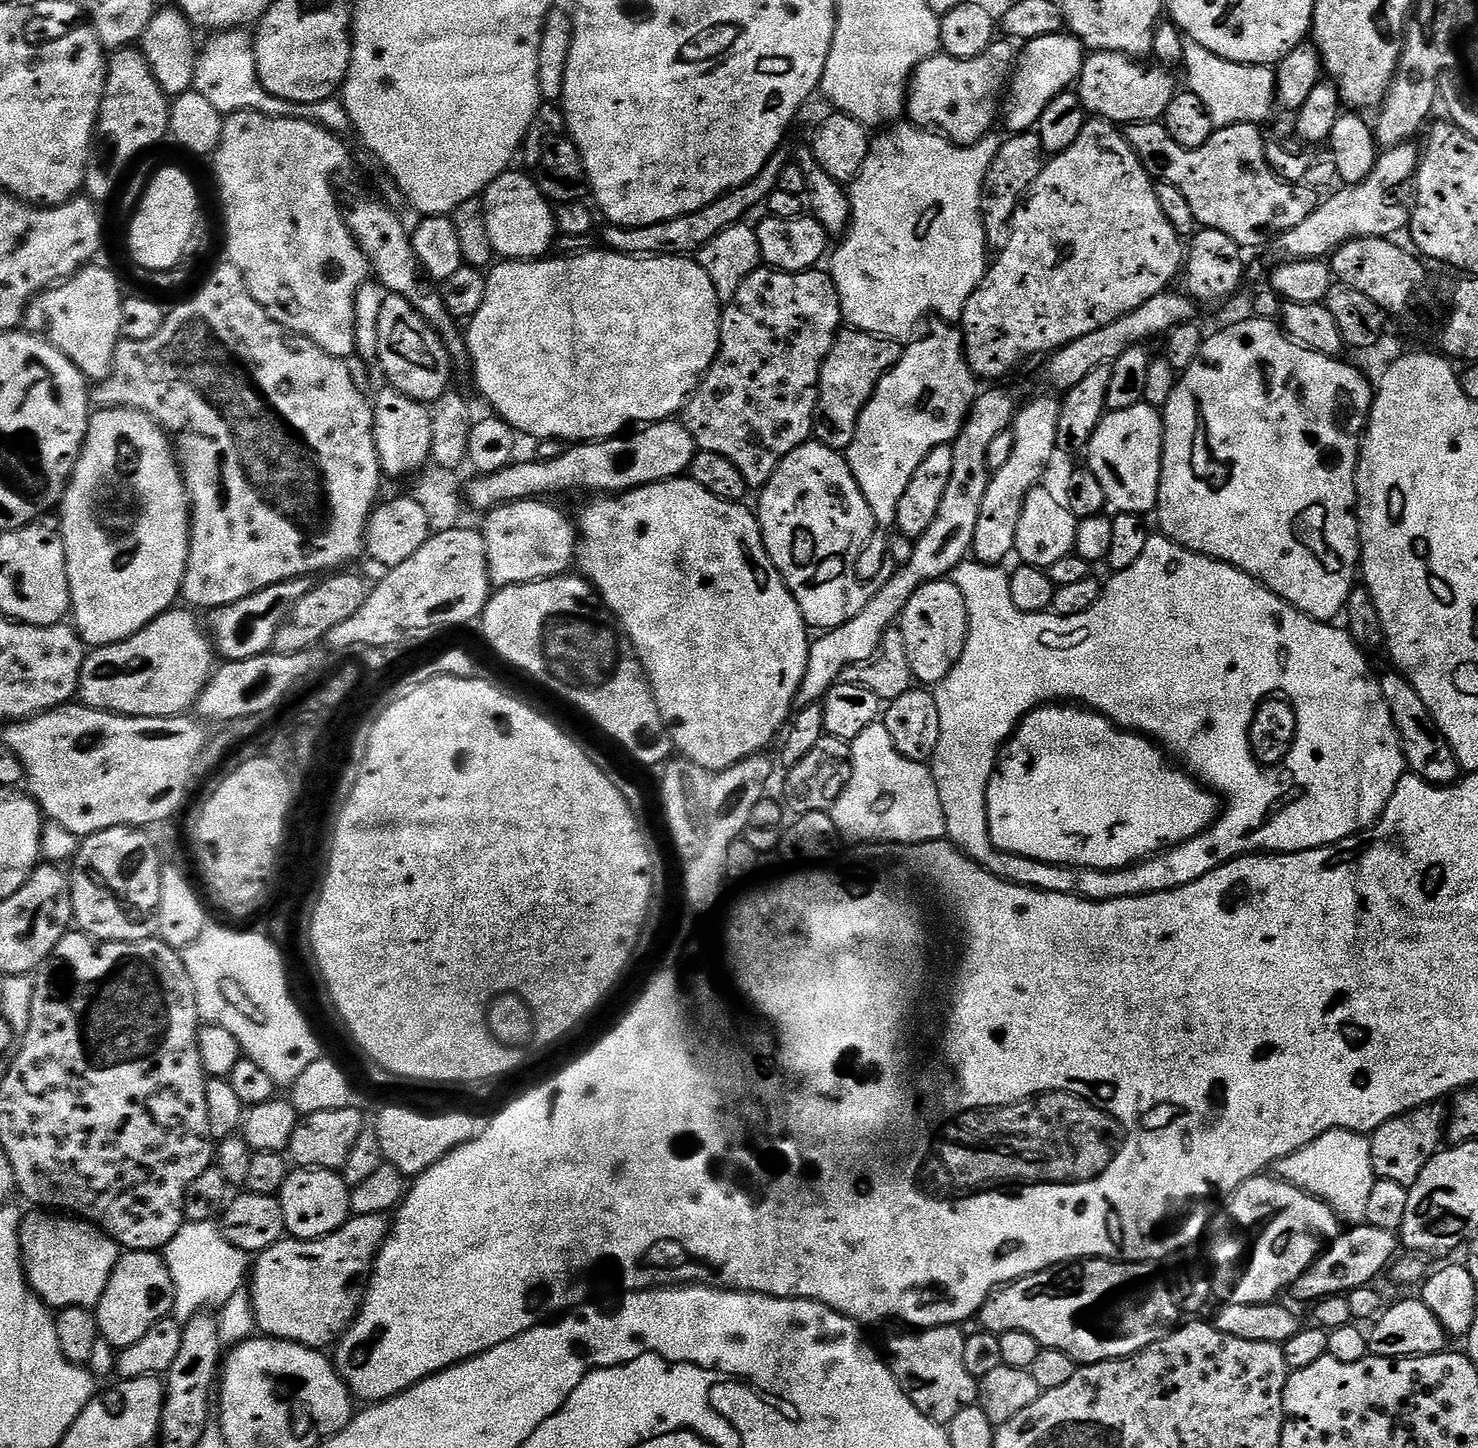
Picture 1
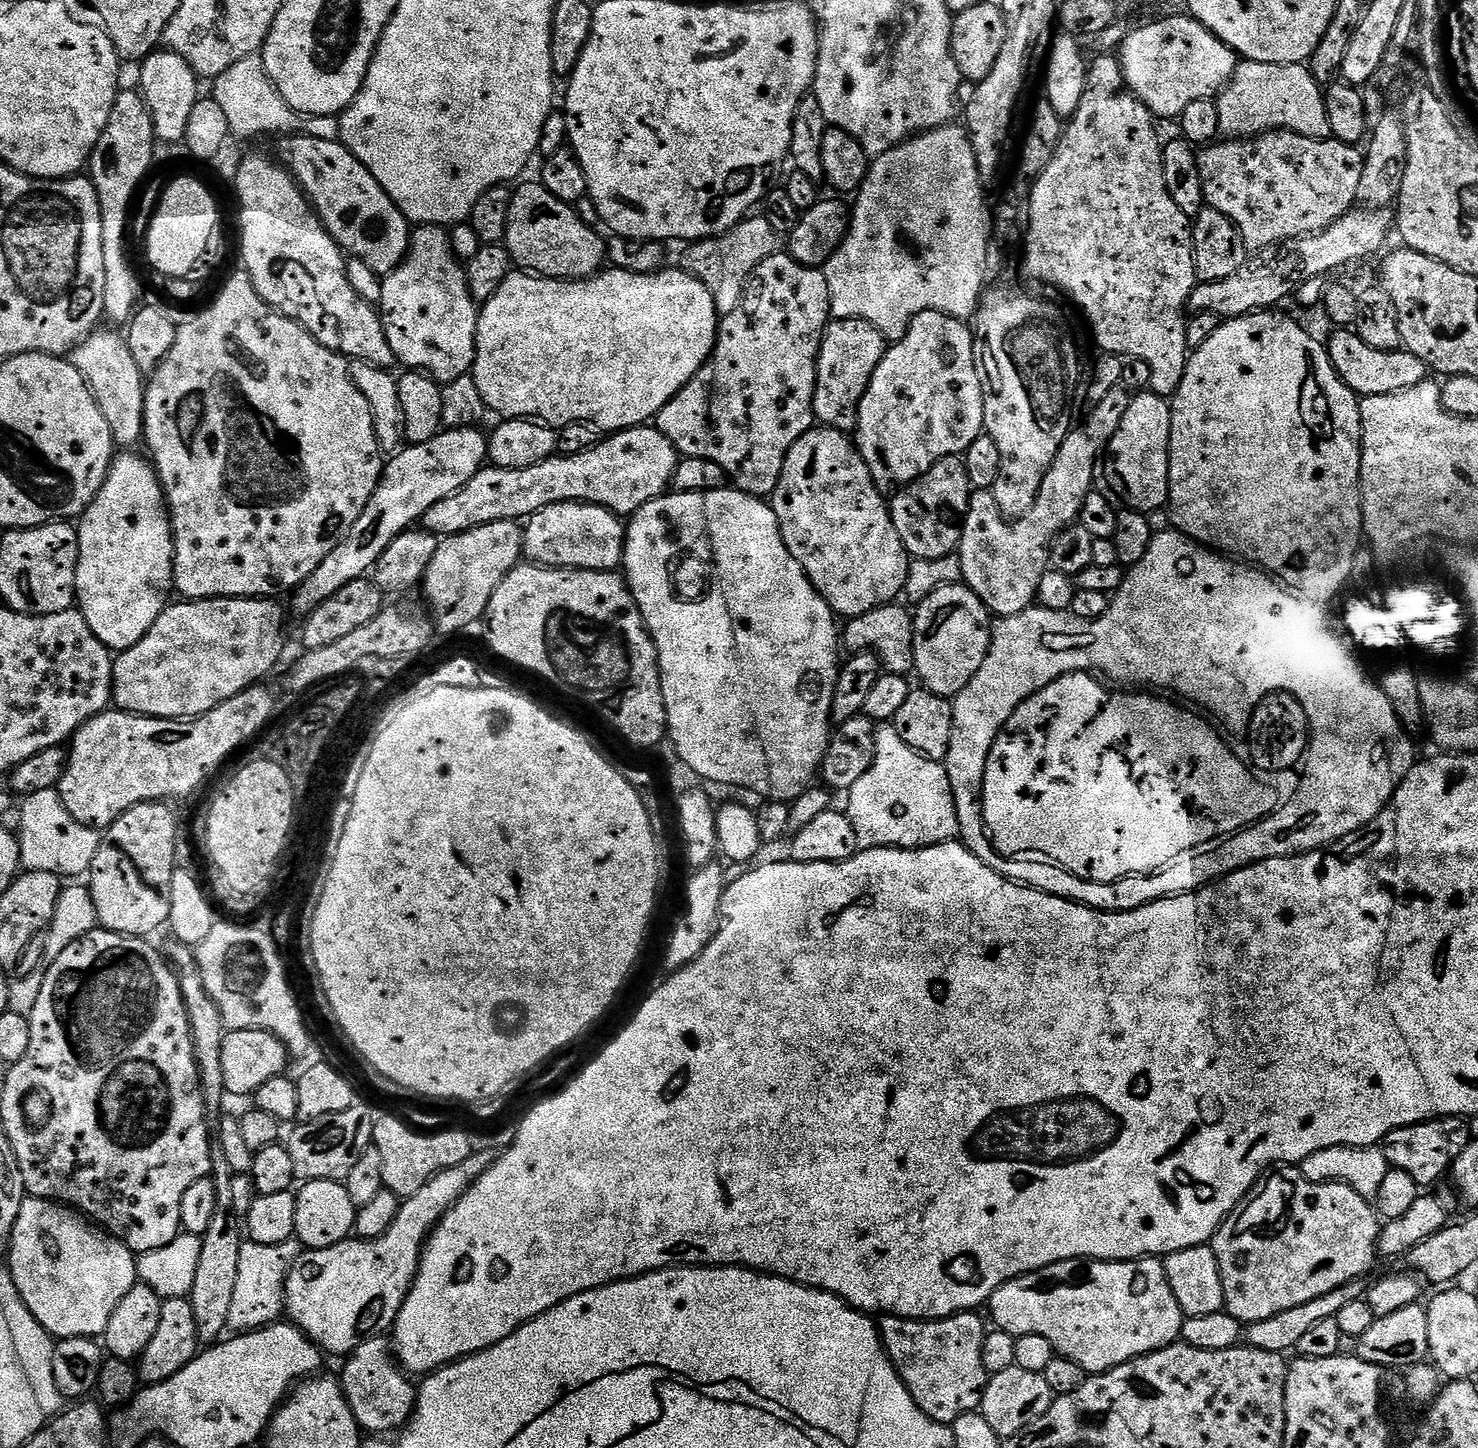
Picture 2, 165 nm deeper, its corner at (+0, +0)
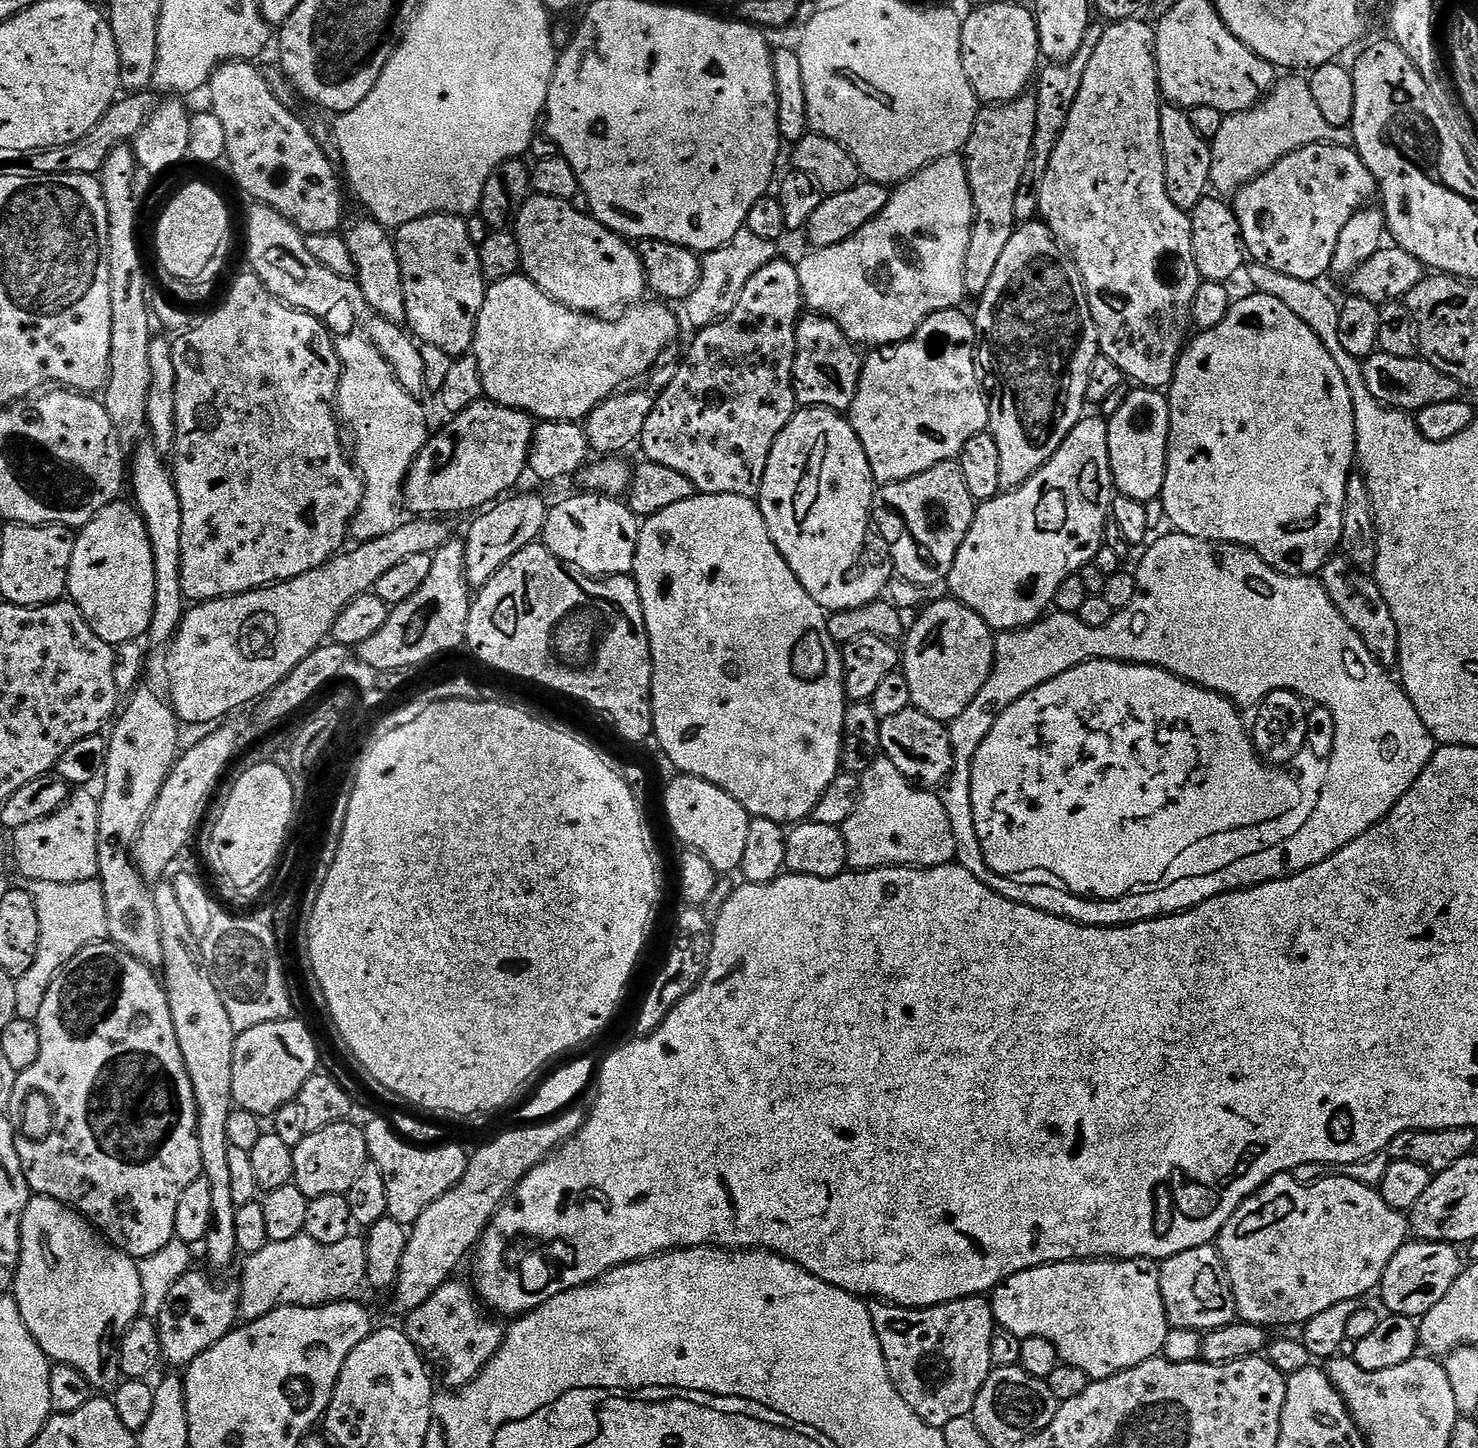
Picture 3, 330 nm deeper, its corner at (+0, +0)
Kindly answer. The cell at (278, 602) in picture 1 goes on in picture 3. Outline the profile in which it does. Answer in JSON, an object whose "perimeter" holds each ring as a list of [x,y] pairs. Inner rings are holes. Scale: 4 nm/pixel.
{"perimeter":[[[481,398],[449,420],[452,421],[437,436],[436,433],[429,435],[404,479],[403,507],[420,518],[449,518],[455,512],[475,513],[509,495],[528,472],[528,455],[536,424],[527,412]]]}

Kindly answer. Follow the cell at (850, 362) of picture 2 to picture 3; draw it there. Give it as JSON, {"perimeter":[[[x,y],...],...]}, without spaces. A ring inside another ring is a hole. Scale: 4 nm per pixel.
{"perimeter":[[[815,314],[801,315],[796,327],[796,357],[792,385],[800,408],[830,408],[847,413],[858,394],[862,367],[857,345],[849,340],[834,321]]]}

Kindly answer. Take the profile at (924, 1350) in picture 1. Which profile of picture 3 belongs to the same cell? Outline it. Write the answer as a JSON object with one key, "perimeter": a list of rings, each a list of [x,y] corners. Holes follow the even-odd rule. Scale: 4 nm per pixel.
{"perimeter":[[[967,1296],[933,1308],[898,1308],[887,1302],[872,1302],[868,1309],[874,1322],[874,1334],[882,1346],[888,1378],[894,1390],[906,1398],[906,1406],[930,1426],[944,1429],[954,1418],[972,1415],[972,1407],[994,1367],[990,1358],[990,1338],[998,1327],[991,1303],[984,1296]]]}

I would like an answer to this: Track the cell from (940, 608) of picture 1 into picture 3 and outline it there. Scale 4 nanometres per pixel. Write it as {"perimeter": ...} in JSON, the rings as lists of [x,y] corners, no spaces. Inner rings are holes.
{"perimeter":[[[936,600],[926,608],[913,624],[911,621],[903,637],[902,671],[910,682],[912,707],[935,720],[951,722],[986,686],[996,657],[996,636],[983,618],[959,600]]]}

